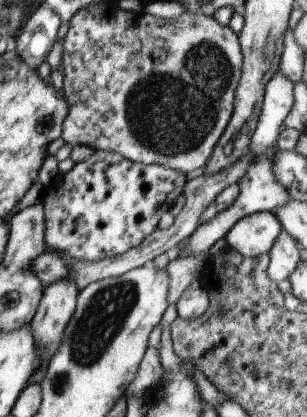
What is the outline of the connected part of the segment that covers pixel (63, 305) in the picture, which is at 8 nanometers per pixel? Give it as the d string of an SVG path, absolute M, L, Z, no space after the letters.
M67 278L55 280L53 284L43 287L43 294L41 294L39 306L37 306L35 314L29 323L31 338L35 340L35 346L37 346L37 356L39 356L39 366L37 366L37 370L29 376L29 380L30 377L35 377L36 375L41 376L41 378L45 376L45 368L47 368L47 364L49 364L49 358L57 352L57 348L59 348L59 344L61 344L61 338L63 338L63 330L65 330L65 326L67 326L67 322L69 322L69 319L75 310L77 295L78 290L76 289L76 284L72 280L67 280Z

